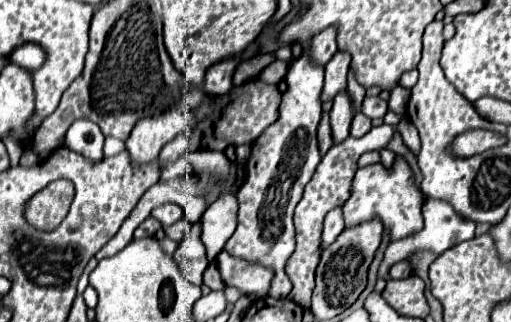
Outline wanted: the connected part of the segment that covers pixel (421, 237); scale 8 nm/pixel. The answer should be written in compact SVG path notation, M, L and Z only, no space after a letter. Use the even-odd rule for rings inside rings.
M426 199L424 205L422 205L422 211L424 211L424 229L410 235L410 237L404 237L404 239L398 239L398 241L392 241L386 249L386 255L384 255L384 261L380 265L380 277L386 277L386 271L390 269L390 265L402 261L406 255L414 253L414 251L420 251L420 249L430 249L434 253L444 253L446 249L458 245L460 241L468 241L474 237L474 221L470 219L464 219L460 217L446 201L436 201L436 199Z

